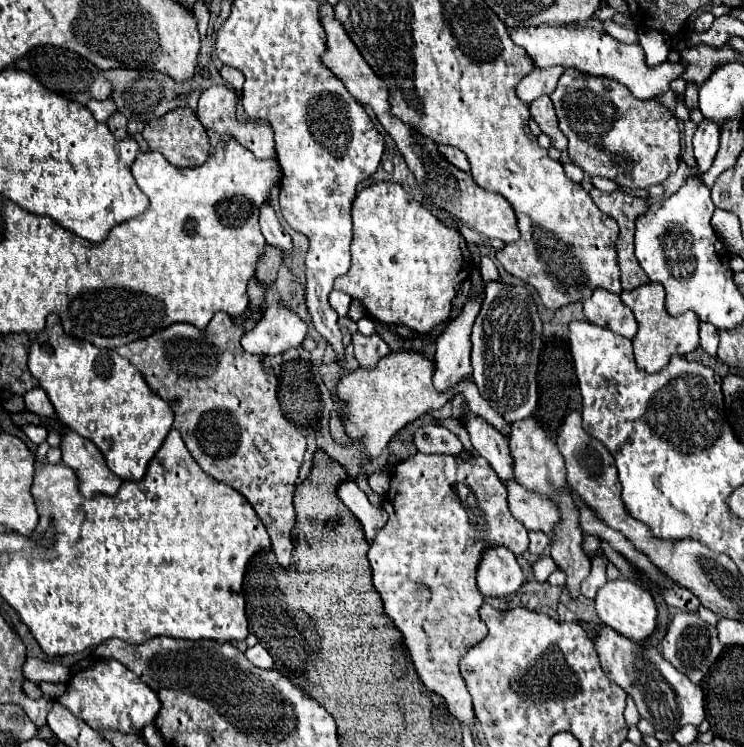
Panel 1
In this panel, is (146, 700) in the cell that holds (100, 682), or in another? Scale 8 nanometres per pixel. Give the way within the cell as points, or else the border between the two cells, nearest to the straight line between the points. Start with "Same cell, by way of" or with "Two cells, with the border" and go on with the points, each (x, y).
Same cell, by way of (124, 682)

